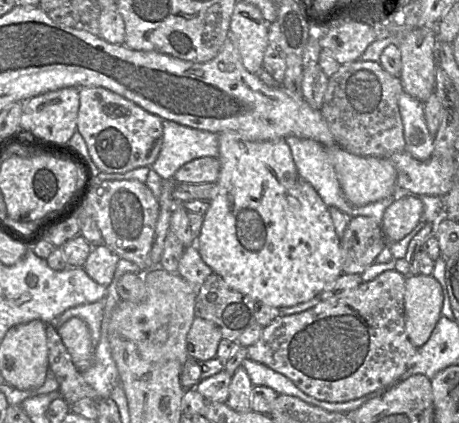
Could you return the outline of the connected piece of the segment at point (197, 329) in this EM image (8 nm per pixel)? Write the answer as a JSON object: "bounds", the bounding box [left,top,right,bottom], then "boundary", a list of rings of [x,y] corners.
{"bounds":[187,316,222,361],"boundary":[[[195,316],[187,334],[189,357],[202,361],[217,357],[219,343],[222,339],[221,330],[214,322]]]}

